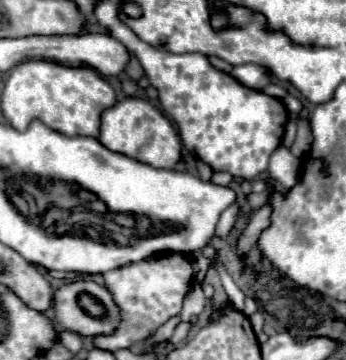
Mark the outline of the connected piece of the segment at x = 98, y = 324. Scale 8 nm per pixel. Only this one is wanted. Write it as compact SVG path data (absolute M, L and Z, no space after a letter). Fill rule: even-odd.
M75 280L63 284L61 288L55 290L53 304L55 304L55 320L61 324L61 328L77 332L81 336L91 338L95 334L111 334L115 332L119 322L119 308L115 306L111 294L105 290L105 286L93 280ZM83 294L91 296L103 306L101 316L89 316L89 312L83 310L79 302Z

